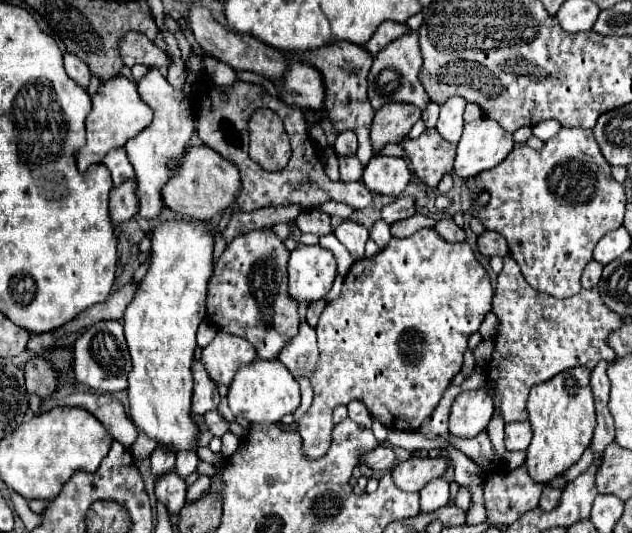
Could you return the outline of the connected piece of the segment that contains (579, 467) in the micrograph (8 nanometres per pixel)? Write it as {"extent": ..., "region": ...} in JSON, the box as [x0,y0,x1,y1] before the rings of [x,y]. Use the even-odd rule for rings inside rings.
{"extent":[563,447,593,482],"region":[[[588,447],[583,453],[580,460],[566,470],[563,475],[570,482],[573,481],[577,476],[584,472],[593,461],[593,452],[590,447]]]}

